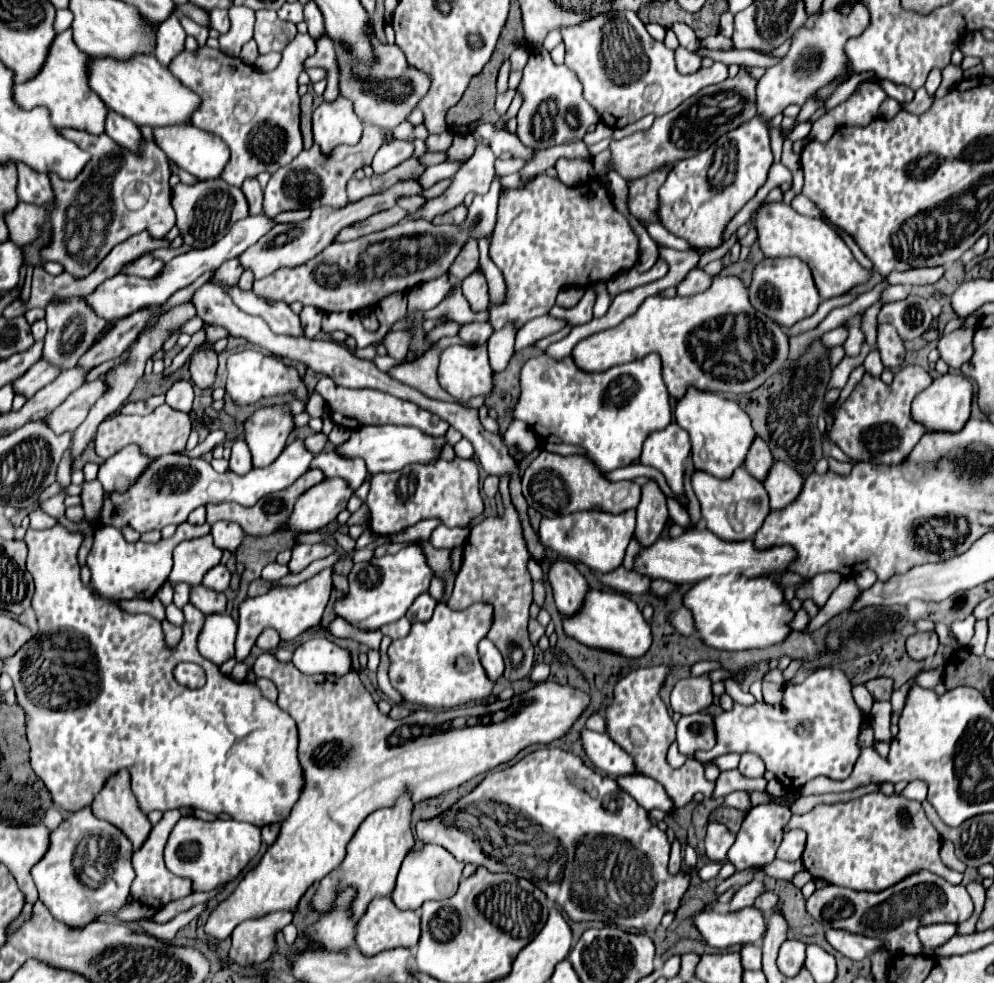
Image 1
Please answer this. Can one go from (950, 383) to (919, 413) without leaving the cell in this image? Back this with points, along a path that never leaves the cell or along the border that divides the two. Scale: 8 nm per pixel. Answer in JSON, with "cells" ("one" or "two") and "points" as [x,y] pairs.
{"cells":"one","points":[[939,402]]}

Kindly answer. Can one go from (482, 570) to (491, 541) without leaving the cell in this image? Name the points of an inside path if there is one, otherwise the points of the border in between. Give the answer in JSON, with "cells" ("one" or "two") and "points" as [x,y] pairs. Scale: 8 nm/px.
{"cells":"one","points":[[482,556]]}

